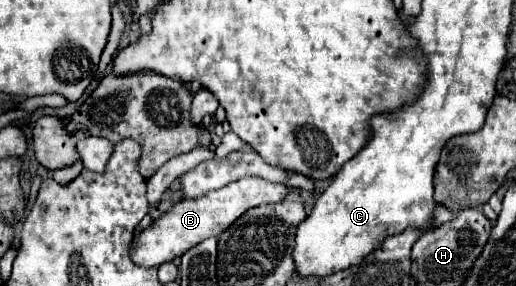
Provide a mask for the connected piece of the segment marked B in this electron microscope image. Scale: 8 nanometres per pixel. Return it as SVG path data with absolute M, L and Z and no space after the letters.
M244 177L202 197L180 199L178 203L174 203L172 209L168 209L156 221L142 229L142 233L132 241L130 259L140 267L160 267L166 261L174 261L174 257L182 257L188 249L192 249L200 241L212 235L220 235L248 209L260 207L264 203L278 203L286 195L288 187L286 185L282 187L282 183L270 183L260 177Z

